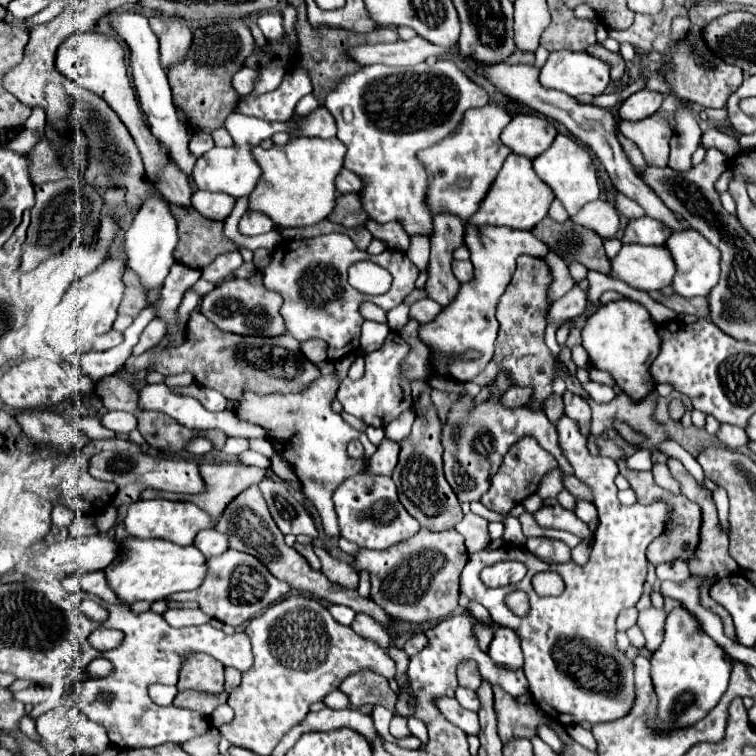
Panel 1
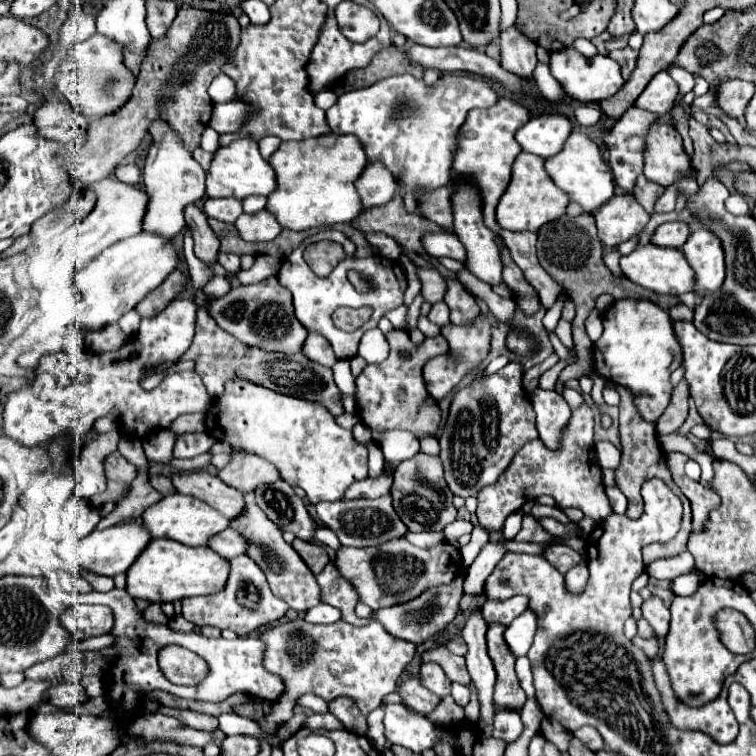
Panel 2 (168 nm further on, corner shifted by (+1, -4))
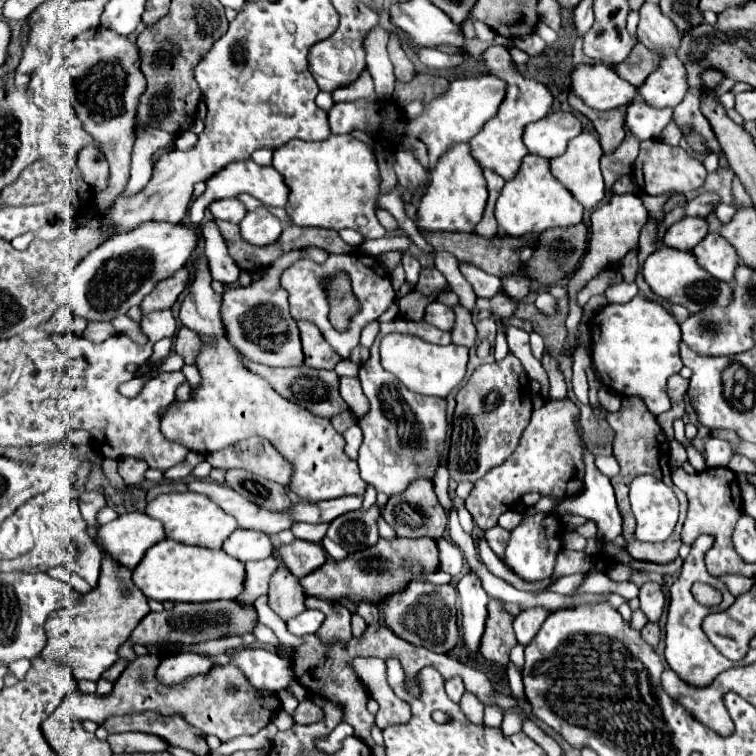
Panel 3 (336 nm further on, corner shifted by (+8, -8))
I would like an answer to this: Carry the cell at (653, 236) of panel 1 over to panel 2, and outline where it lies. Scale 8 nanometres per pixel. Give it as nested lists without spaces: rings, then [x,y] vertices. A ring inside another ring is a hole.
[[[669,222],[661,224],[651,236],[651,244],[665,248],[681,248],[687,242],[689,226],[685,222]]]

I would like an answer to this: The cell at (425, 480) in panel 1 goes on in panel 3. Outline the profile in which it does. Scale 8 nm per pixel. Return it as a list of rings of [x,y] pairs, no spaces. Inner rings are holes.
[[[428,478],[412,480],[412,484],[408,484],[408,488],[404,492],[390,496],[386,506],[382,508],[382,518],[396,530],[396,534],[400,538],[428,536],[428,538],[438,540],[444,534],[446,524],[448,524],[448,512],[438,502],[438,496],[434,492],[434,484]]]

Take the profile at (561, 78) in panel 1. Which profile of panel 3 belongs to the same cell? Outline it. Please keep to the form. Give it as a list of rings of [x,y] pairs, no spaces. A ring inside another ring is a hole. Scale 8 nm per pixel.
[[[602,62],[578,64],[570,72],[570,90],[594,110],[612,110],[636,98],[636,86],[622,80]]]

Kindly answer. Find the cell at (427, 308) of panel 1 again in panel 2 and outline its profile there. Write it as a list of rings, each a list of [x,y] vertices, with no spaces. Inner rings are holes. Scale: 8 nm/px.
[[[445,302],[433,304],[433,308],[431,308],[431,312],[429,312],[429,320],[431,320],[433,324],[437,324],[437,326],[447,324],[447,322],[449,322],[449,308],[447,308],[447,304],[445,304]]]

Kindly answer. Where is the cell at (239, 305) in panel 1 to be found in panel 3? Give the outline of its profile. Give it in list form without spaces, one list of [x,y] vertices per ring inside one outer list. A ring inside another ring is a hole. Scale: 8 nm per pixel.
[[[308,246],[303,250],[293,250],[276,260],[264,272],[264,276],[250,286],[228,288],[222,296],[222,324],[226,338],[250,360],[256,360],[266,366],[300,366],[304,360],[298,326],[288,312],[288,294],[280,286],[280,274],[296,260],[296,258],[312,258],[316,262],[326,260],[326,250],[316,246]]]

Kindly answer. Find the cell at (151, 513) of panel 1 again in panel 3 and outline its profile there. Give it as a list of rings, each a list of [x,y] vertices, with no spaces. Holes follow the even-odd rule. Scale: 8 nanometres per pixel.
[[[194,492],[160,494],[156,500],[152,500],[146,506],[144,512],[150,518],[162,522],[166,538],[176,540],[180,544],[188,544],[188,546],[220,548],[222,542],[236,530],[236,520],[232,516],[226,516],[226,512],[218,508],[218,504],[212,504],[212,500],[200,494],[194,494]]]

